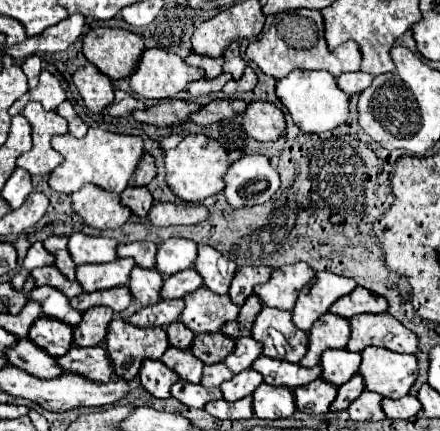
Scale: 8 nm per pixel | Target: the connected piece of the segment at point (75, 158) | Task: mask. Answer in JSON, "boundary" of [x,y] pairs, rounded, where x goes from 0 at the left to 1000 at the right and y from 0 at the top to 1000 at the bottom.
{"boundary":[[[202,297],[193,320],[170,320],[161,311],[120,316],[116,339],[143,362],[143,376],[111,404],[111,432],[116,441],[139,450],[161,455],[193,427],[220,427],[234,441],[275,450],[298,427],[307,390],[311,399],[302,432],[334,432],[357,404],[348,362],[343,357],[325,362],[325,325],[316,316],[284,316],[284,311],[239,306],[230,297]]]}

